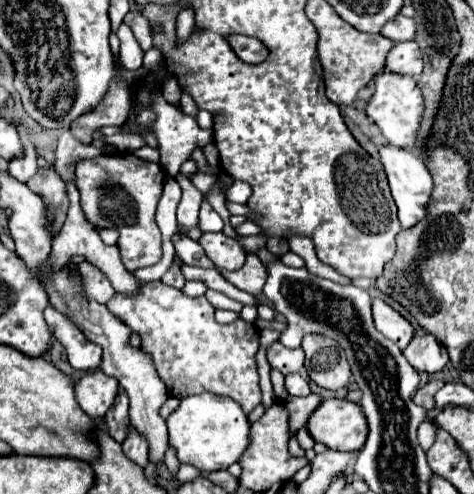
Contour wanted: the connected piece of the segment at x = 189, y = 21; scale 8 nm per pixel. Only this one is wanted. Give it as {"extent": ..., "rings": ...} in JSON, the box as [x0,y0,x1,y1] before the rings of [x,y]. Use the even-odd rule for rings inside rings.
{"extent":[176,9,193,43],"rings":[[[183,9],[177,17],[176,25],[176,41],[183,43],[189,38],[189,33],[193,29],[193,11],[191,9]]]}

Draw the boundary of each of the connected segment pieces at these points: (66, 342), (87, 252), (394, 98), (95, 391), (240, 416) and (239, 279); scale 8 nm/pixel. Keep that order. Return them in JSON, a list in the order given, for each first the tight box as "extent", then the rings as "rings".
[{"extent":[45,309,101,371],"rings":[[[45,309],[45,321],[53,329],[55,339],[65,347],[69,363],[73,369],[91,371],[97,369],[101,363],[101,349],[93,341],[87,341],[87,337],[73,325],[67,317],[57,313],[55,309]]]},{"extent":[51,183,137,293],"rings":[[[67,183],[67,197],[69,197],[69,213],[67,213],[67,219],[65,219],[65,225],[61,229],[61,235],[55,239],[53,243],[53,253],[51,253],[51,267],[59,267],[63,265],[65,261],[69,261],[69,255],[83,255],[91,265],[95,265],[113,285],[113,289],[117,293],[135,293],[137,289],[137,279],[127,273],[127,269],[123,269],[123,263],[121,263],[121,257],[119,257],[119,249],[115,245],[105,245],[97,233],[97,229],[93,225],[89,225],[89,221],[85,221],[85,215],[79,207],[79,191],[75,187],[75,183]]]},{"extent":[367,73,423,149],"rings":[[[379,73],[375,77],[375,95],[367,105],[367,115],[377,123],[377,127],[381,129],[381,133],[385,135],[385,139],[395,145],[395,147],[403,147],[403,149],[411,149],[415,147],[417,141],[417,131],[423,119],[423,95],[421,89],[417,87],[413,77],[403,77],[397,73]]]},{"extent":[75,369,117,417],"rings":[[[97,369],[81,377],[81,381],[75,387],[75,393],[85,413],[89,413],[91,417],[103,417],[115,401],[117,381],[115,377],[109,377]]]},{"extent":[169,395,249,473],"rings":[[[193,395],[181,399],[181,405],[169,415],[169,443],[177,449],[177,457],[181,463],[195,465],[201,473],[211,473],[219,469],[227,469],[239,461],[249,445],[249,427],[247,415],[241,405],[231,397],[219,395]]]},{"extent":[217,253,267,295],"rings":[[[249,253],[247,255],[247,261],[241,269],[237,271],[225,271],[225,269],[217,269],[231,285],[235,285],[237,289],[245,289],[247,293],[253,293],[253,295],[259,295],[263,285],[265,285],[265,279],[267,279],[267,271],[265,271],[265,265],[259,261],[257,255]]]}]

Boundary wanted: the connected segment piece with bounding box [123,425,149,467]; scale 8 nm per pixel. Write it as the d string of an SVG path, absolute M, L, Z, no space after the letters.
M129 425L129 431L127 431L127 437L123 441L123 451L131 461L135 461L141 467L145 467L147 461L149 461L147 441L143 441L143 437L139 437L139 433L135 433L135 429L131 429L131 425Z

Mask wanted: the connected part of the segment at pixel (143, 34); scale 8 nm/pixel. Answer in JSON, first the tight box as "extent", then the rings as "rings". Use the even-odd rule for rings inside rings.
{"extent":[125,11,153,51],"rings":[[[129,11],[125,17],[125,23],[133,29],[135,39],[143,51],[153,49],[153,37],[151,37],[151,25],[139,11]]]}

